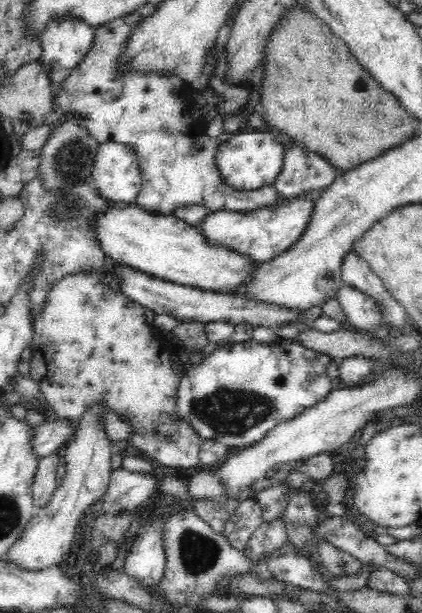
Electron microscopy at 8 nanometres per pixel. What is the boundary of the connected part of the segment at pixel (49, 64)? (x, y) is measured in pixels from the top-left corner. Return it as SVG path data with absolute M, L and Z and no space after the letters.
M73 16L51 18L46 23L45 29L40 33L41 57L38 61L49 76L53 87L66 80L72 69L76 68L78 63L86 57L93 42L94 28L79 18L73 18Z

